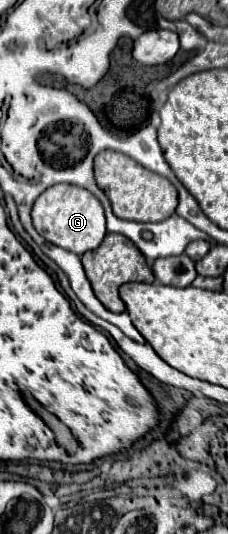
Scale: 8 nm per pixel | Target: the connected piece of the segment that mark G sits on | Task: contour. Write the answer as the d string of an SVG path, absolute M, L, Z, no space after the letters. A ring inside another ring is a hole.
M55 184L47 188L33 204L33 226L35 230L51 244L61 246L69 252L83 254L85 250L93 250L101 244L105 230L105 214L101 202L85 188L73 184Z

